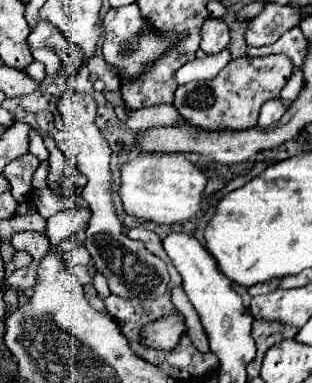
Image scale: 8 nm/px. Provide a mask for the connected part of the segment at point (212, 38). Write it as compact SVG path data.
M208 16L202 24L202 42L200 48L206 54L216 54L218 50L226 48L226 44L230 42L230 30L228 24L222 18L216 16Z

